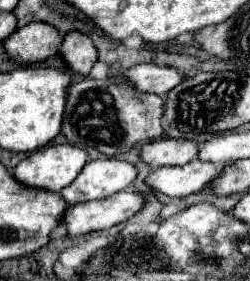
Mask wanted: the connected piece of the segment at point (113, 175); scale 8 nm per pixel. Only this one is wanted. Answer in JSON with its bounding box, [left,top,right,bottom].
[61,159,137,205]

